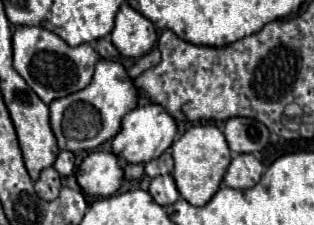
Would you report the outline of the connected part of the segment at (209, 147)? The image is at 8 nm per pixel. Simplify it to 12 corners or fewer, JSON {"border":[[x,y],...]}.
{"border":[[214,126],[172,144],[174,180],[192,206],[220,188],[232,152]]}

